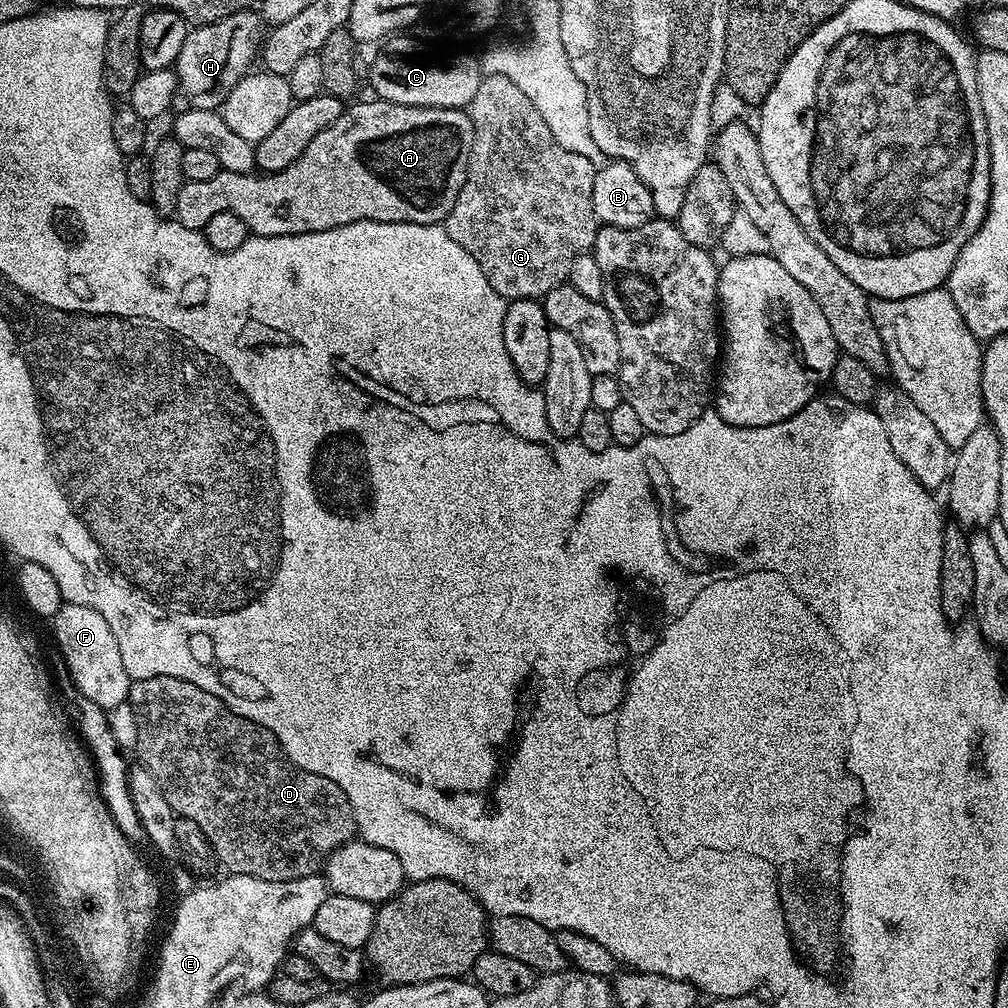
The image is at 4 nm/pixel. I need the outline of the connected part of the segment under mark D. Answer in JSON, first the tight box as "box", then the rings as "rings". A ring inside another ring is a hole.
{"box":[127,676,357,882],"rings":[[[155,676],[145,680],[133,680],[128,698],[127,707],[132,707],[132,716],[136,719],[136,752],[139,763],[143,764],[150,774],[154,774],[154,782],[166,794],[166,802],[170,802],[172,811],[177,817],[194,822],[202,834],[206,834],[208,845],[212,847],[212,855],[228,867],[227,871],[234,876],[249,876],[250,878],[266,878],[270,882],[286,882],[294,878],[306,878],[317,875],[323,869],[330,854],[344,844],[349,844],[357,835],[354,810],[350,806],[350,798],[342,794],[338,782],[330,778],[322,778],[322,774],[310,774],[310,770],[302,770],[294,762],[288,760],[288,755],[282,750],[278,738],[266,730],[258,722],[250,718],[242,718],[230,711],[214,694],[202,690],[202,686],[194,686],[194,682],[186,682],[182,678],[169,676]]]}

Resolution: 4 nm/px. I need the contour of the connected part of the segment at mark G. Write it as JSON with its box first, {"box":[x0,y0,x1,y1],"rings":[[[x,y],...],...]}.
{"box":[442,74,598,301],"rings":[[[502,74],[484,76],[481,79],[478,90],[474,93],[472,101],[468,103],[466,111],[474,126],[474,146],[470,150],[466,182],[462,182],[462,190],[458,190],[458,198],[454,198],[454,206],[448,217],[442,222],[442,226],[450,234],[450,238],[454,238],[454,242],[458,242],[458,246],[462,246],[462,250],[466,250],[466,254],[470,254],[474,258],[474,262],[478,262],[478,266],[482,266],[482,274],[486,274],[490,286],[494,286],[494,290],[498,290],[498,294],[503,296],[505,301],[540,300],[550,290],[554,290],[554,286],[567,281],[570,262],[574,262],[574,258],[578,258],[584,252],[592,252],[592,244],[596,241],[598,227],[592,201],[594,178],[598,169],[588,159],[582,158],[582,154],[574,154],[570,150],[558,146],[554,134],[550,134],[550,126],[546,126],[542,114],[538,114],[538,106],[534,106],[534,102],[530,102],[530,98],[526,98],[526,93],[514,82],[510,82],[510,78],[506,78]]]}

